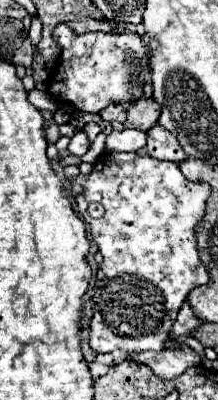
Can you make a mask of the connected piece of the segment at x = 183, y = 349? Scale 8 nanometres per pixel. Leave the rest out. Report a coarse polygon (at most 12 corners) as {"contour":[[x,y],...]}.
{"contour":[[185,344],[159,352],[129,354],[159,378],[171,380],[201,358]]}

